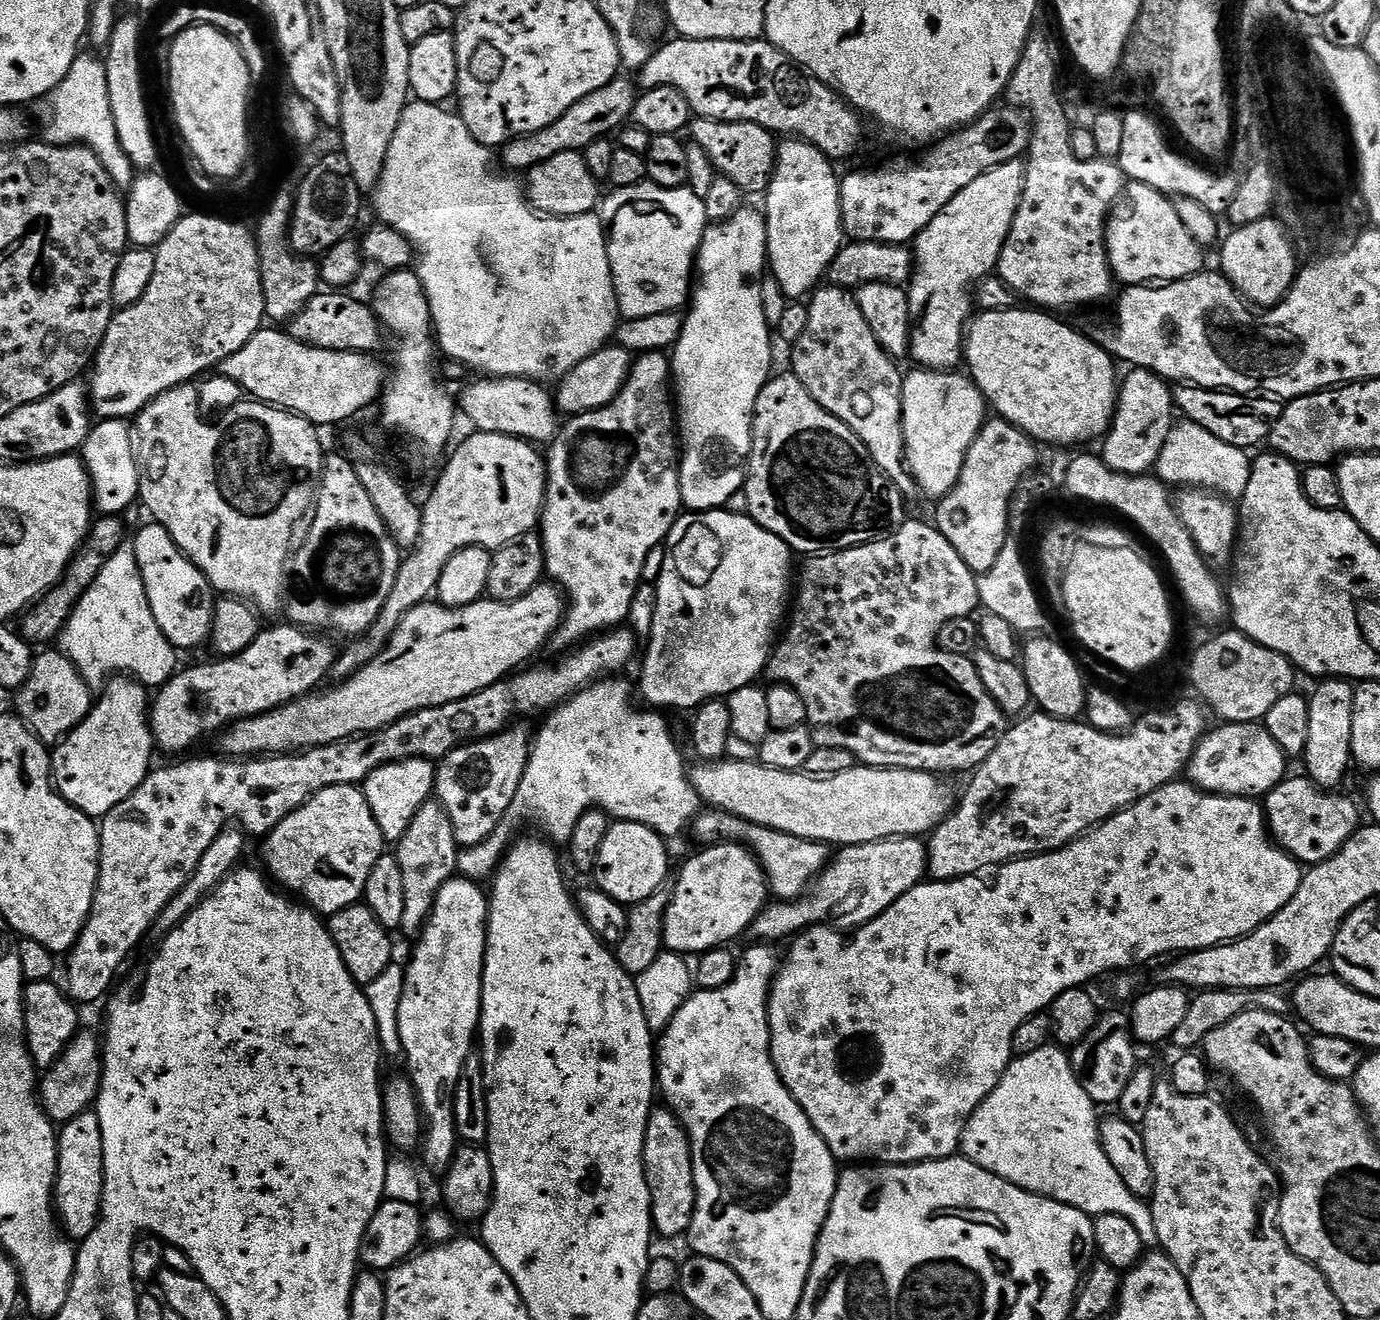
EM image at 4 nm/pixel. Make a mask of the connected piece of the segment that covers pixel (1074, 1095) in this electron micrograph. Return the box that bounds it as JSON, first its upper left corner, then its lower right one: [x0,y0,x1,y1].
[959,1046,1155,1241]

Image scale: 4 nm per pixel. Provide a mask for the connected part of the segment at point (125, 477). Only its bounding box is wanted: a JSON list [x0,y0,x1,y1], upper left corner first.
[82,420,140,516]

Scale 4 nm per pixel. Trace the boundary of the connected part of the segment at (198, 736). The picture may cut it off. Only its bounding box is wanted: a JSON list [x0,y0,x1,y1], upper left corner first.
[150,622,338,752]

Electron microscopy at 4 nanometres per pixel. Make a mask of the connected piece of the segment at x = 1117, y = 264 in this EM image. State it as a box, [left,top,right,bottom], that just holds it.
[1106,182,1205,286]

